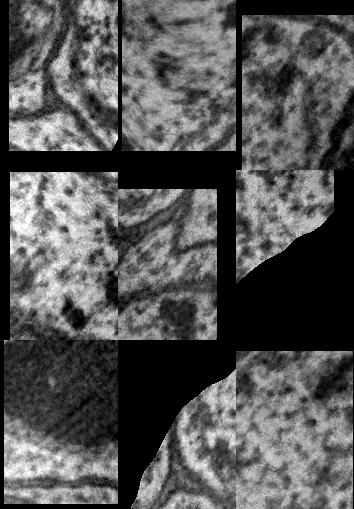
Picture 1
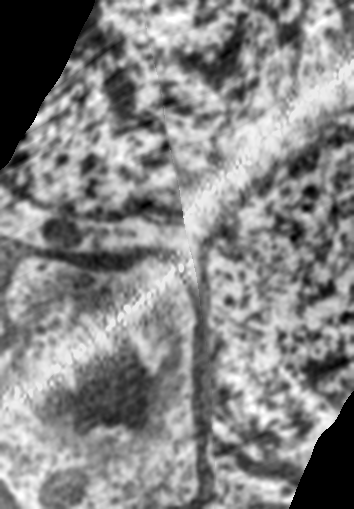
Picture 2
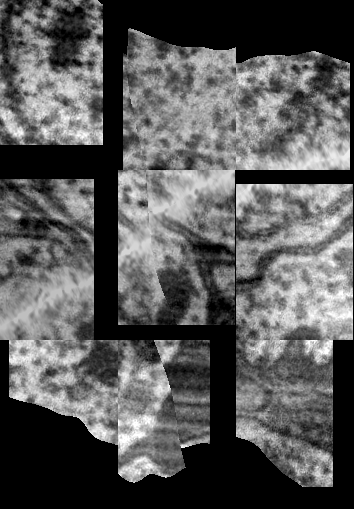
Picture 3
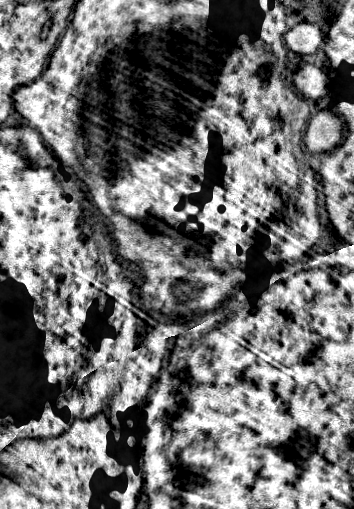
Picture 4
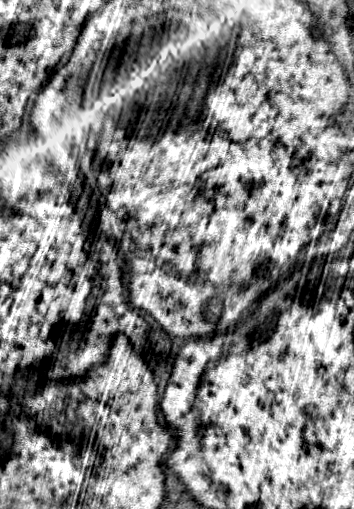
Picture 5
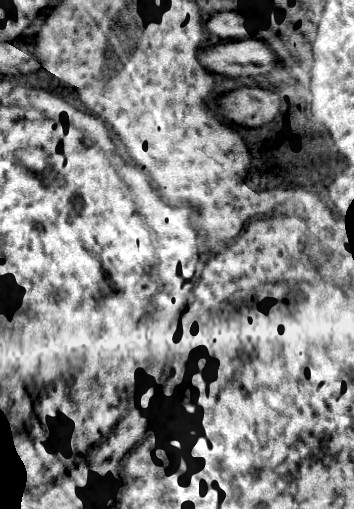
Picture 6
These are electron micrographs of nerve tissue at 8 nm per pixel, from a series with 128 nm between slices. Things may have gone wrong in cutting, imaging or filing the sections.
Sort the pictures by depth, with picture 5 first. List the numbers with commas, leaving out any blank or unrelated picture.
5, 1, 4, 2, 6, 3

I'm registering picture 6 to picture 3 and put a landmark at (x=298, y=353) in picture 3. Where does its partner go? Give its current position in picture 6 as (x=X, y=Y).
(x=230, y=74)

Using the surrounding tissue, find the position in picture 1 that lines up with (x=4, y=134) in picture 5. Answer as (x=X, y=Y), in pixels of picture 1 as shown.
(x=81, y=115)

